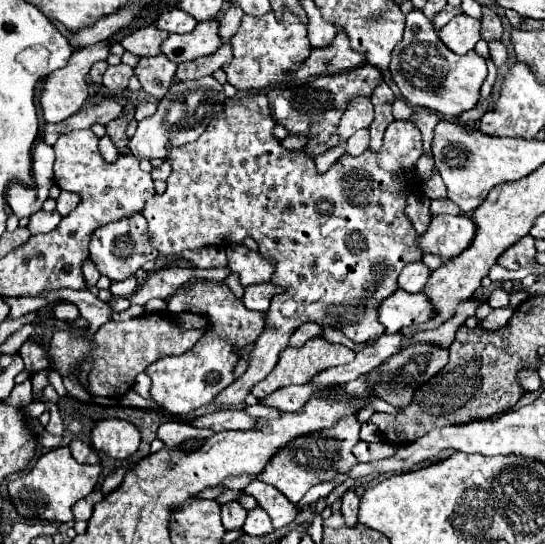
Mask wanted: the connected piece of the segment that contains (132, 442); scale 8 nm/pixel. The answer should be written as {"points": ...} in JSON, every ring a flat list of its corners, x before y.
{"points":[[99,420,91,432,93,448,105,452,111,458,129,458,139,450,141,434,127,420]]}

